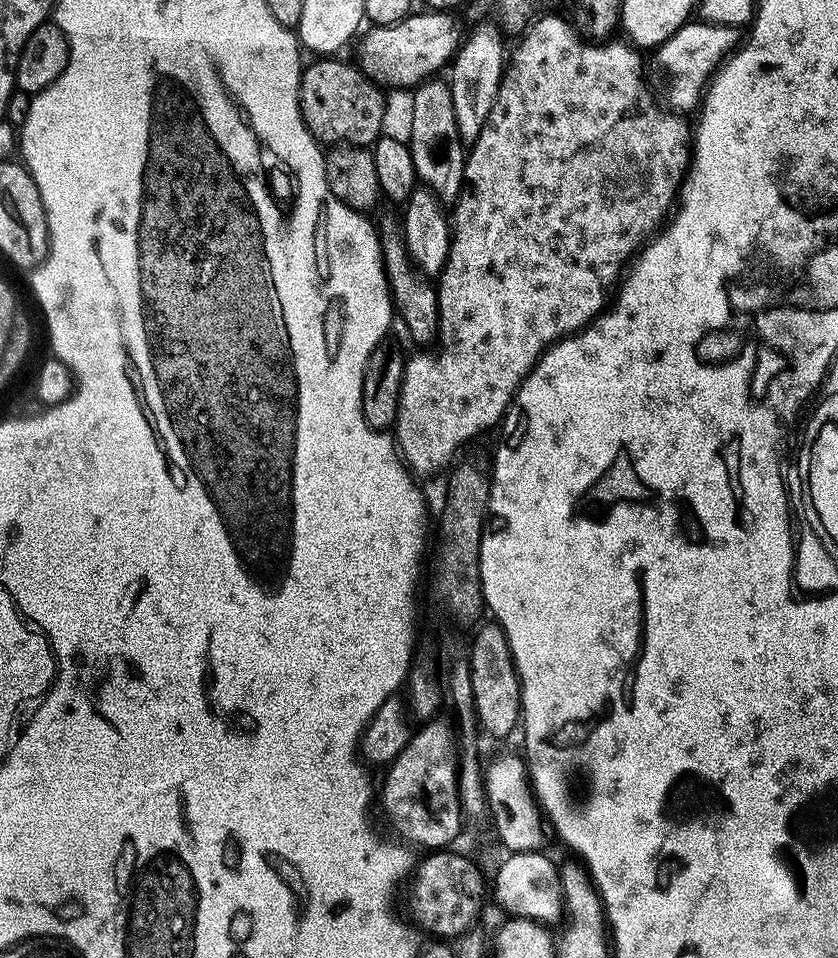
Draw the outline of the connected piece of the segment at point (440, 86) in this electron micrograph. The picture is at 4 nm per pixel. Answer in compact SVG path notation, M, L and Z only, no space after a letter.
M429 78L416 85L411 96L412 113L408 116L406 143L414 158L416 179L445 205L455 205L464 189L466 145L460 141L458 122L454 122L454 98L450 98L450 86L447 79Z

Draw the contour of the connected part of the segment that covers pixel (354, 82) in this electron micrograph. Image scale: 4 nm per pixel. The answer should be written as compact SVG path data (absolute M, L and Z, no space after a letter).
M316 58L300 74L300 113L310 134L324 146L358 144L371 146L380 139L384 128L384 96L381 85L371 80L355 63L347 64L340 58Z

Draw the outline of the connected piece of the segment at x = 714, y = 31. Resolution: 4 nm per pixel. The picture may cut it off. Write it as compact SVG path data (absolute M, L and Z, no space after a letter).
M696 18L683 24L672 37L666 38L651 53L652 64L650 60L650 84L659 103L677 114L688 114L692 107L693 111L701 103L708 81L716 75L716 69L737 47L736 35L735 28L725 24L708 24Z

